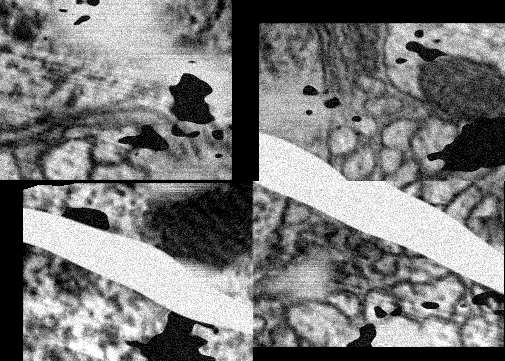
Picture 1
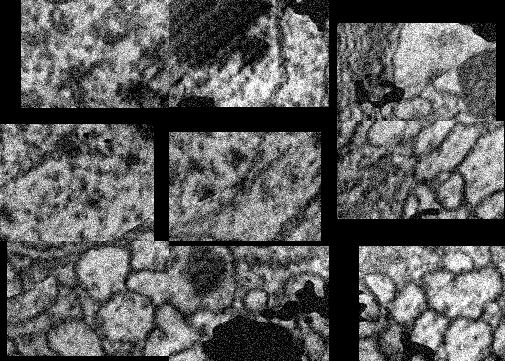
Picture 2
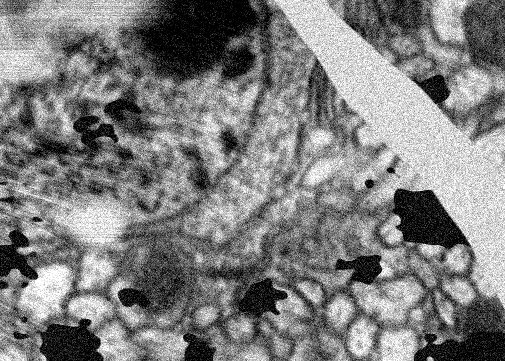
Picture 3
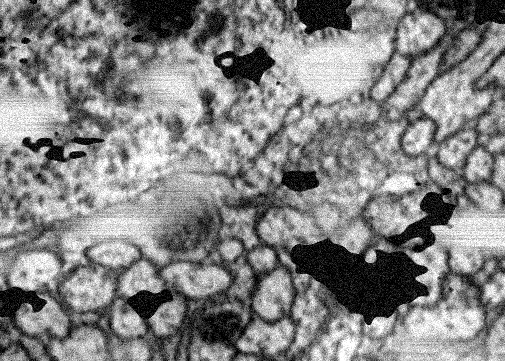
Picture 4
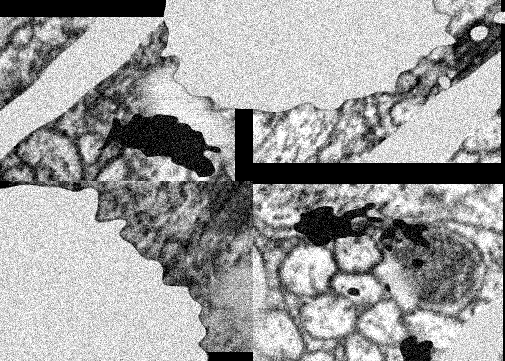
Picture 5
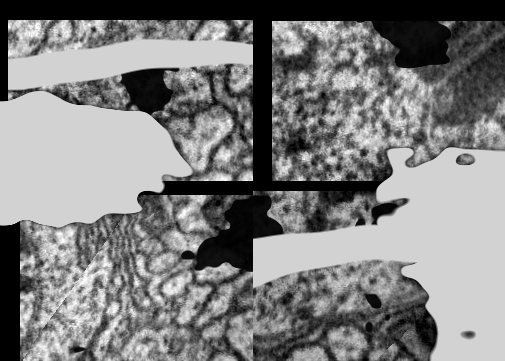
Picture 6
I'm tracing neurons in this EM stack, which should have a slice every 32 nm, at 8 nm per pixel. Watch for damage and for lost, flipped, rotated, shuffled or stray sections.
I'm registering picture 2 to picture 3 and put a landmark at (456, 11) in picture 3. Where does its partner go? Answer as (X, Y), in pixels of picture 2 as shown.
(417, 76)

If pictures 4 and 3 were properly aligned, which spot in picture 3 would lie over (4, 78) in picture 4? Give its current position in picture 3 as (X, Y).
(22, 99)

